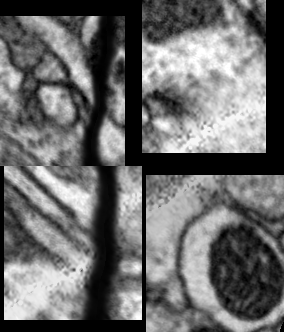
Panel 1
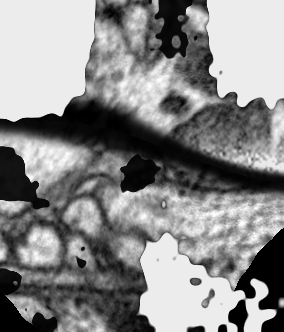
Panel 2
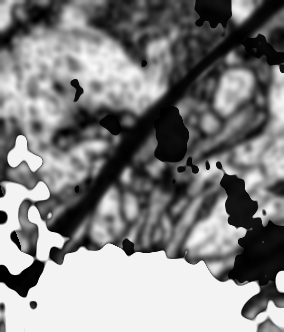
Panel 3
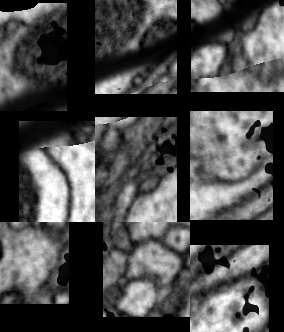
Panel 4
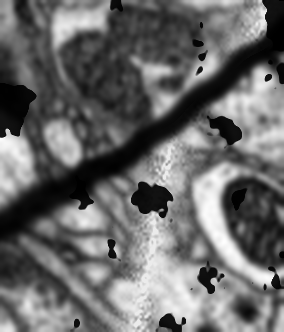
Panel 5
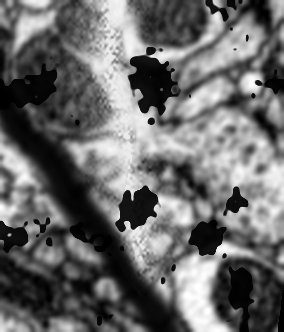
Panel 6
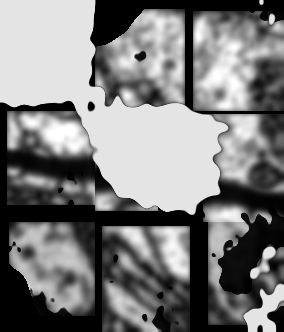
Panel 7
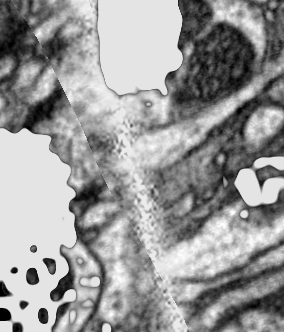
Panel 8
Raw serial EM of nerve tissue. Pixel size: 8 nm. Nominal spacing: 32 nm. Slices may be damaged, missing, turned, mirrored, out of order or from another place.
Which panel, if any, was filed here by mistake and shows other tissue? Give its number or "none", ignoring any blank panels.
none

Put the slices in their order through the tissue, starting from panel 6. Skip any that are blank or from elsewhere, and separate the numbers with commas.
6, 2, 5, 3, 8, 1, 4, 7

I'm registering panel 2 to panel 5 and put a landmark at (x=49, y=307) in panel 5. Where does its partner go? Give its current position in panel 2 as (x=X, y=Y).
(x=83, y=316)

